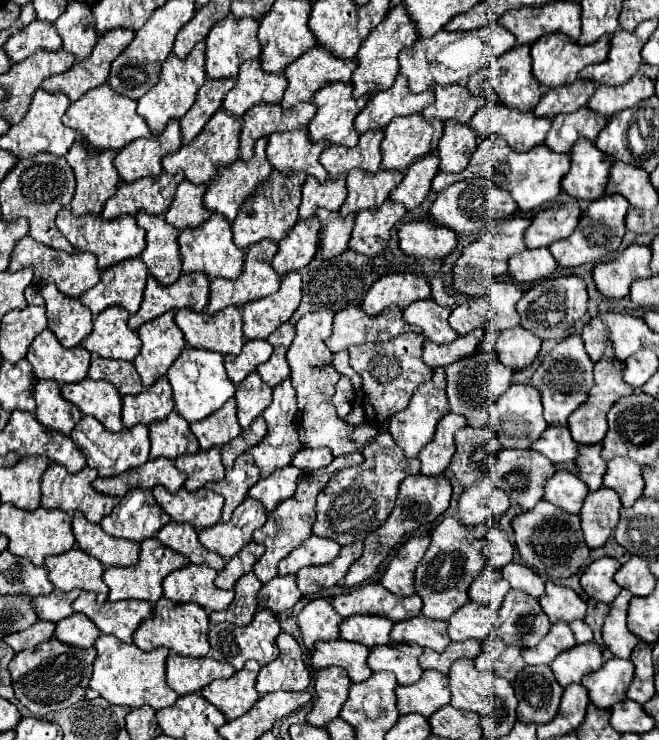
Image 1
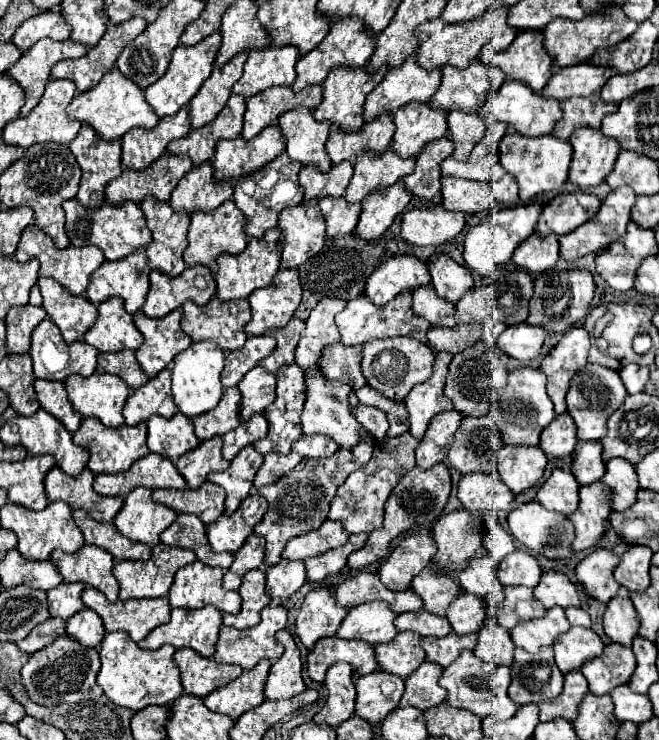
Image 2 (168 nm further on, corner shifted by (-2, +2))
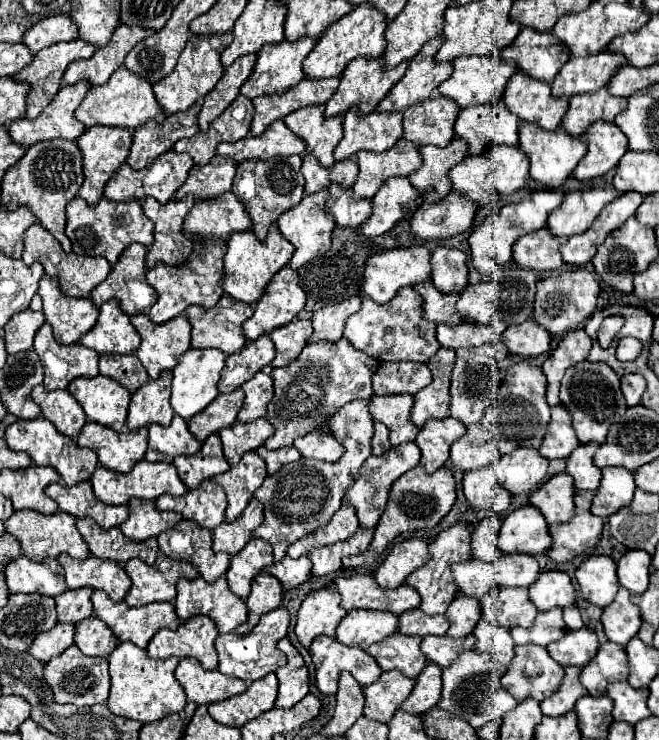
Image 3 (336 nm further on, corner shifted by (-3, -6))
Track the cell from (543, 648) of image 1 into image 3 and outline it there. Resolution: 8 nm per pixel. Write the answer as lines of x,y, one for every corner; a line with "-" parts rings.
550,609
544,611
536,617
534,629
524,629
524,627
514,627
512,629
512,639
516,645
550,645
566,635
566,623
562,621
562,609

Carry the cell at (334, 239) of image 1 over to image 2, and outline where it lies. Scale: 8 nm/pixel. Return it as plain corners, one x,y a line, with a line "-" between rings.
323,197
319,199
319,209
327,221
327,237
349,235
361,213
361,203
347,203
343,197

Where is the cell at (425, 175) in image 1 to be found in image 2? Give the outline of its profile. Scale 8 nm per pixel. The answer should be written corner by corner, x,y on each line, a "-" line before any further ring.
449,137
427,143
427,147
423,147
417,155
415,171
403,177
405,187
421,199
433,199
441,191
441,161
447,159
453,149
455,145

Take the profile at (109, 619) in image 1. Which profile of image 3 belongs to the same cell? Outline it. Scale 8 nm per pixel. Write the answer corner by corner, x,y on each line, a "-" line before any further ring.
94,591
92,595
92,605
94,605
94,615
98,619
102,619
120,641
132,641
134,645
138,645
140,649
146,649
148,641
160,631
160,629
176,629
180,625
176,613
174,613
174,605
172,603
148,603
142,607
128,607
124,601
116,603
112,601
104,591

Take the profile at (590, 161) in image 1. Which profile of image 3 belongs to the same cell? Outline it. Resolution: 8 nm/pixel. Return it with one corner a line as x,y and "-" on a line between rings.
592,123
588,131
582,133
582,139
586,141
588,153
582,157
582,163
578,163
578,167
574,169
574,177
578,181
590,181
606,175
618,165
618,161
628,151
626,137
614,123

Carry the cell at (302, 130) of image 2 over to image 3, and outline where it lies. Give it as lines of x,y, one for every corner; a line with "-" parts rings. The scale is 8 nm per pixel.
310,105
286,115
284,123
306,143
304,153
314,155
322,167
334,165
332,151
342,139
342,117
324,117
324,105

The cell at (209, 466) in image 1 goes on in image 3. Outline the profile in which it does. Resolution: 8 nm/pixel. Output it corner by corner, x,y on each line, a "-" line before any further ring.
210,435
196,455
174,459
174,465
178,469
178,477
188,489
196,489
202,481
212,479
230,467
222,455
222,441
218,435

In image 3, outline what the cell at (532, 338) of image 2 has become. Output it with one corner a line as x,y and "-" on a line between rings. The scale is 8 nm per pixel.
532,319
520,325
510,325
504,331
502,341
510,353
520,357
538,357
550,349
550,333

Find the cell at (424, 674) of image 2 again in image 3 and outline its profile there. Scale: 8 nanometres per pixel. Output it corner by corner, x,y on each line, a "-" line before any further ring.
434,663
426,665
424,671
416,677
416,687
412,689
410,697
400,705
400,709
414,715
424,715
432,707
436,707
442,693
440,671
442,669
438,669

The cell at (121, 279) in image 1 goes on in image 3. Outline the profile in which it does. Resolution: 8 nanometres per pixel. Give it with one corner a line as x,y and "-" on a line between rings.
130,245
118,259
118,263
110,269
108,273
108,279
102,281
100,285
96,285
90,293
90,299
94,301
96,307
100,307
102,303
114,299
120,303
120,309
126,313
126,315
138,315
138,313
144,313
146,309
150,311
150,307
156,303
156,291
148,285
146,281
146,265
144,265
144,255
146,255
146,247
144,245

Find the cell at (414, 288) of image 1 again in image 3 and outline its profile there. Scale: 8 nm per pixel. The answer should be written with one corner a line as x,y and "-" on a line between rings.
412,245
404,249
390,249
376,255
370,255
364,269
364,291
376,303
390,301
402,287
424,283
430,279
430,251
422,245

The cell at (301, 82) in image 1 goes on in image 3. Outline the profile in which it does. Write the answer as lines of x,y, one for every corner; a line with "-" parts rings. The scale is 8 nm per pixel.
368,5
354,7
348,15
338,19
338,23
328,27
328,31
322,35
322,39
318,39
316,47
304,59
304,77
308,77
308,79
340,77
340,73
352,59
380,57
386,49
384,29
386,29
386,17
380,11
376,11
374,7
368,7

